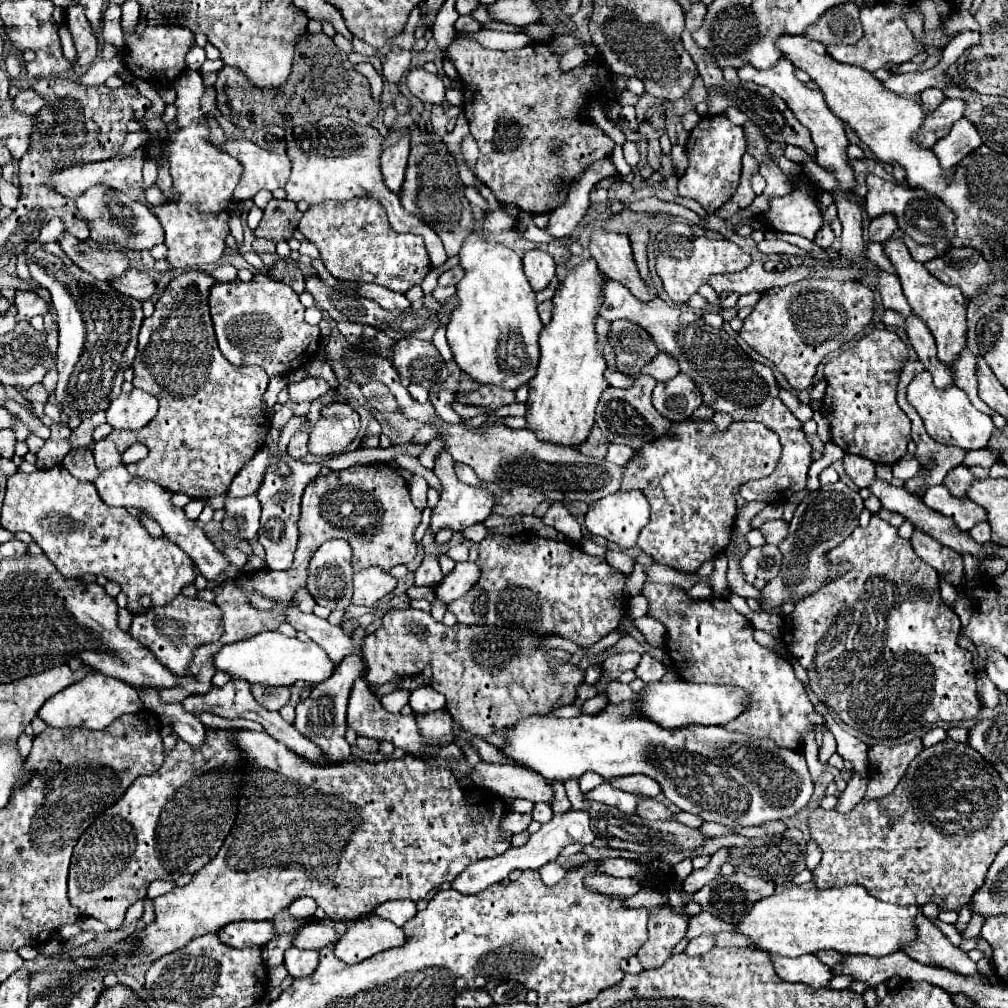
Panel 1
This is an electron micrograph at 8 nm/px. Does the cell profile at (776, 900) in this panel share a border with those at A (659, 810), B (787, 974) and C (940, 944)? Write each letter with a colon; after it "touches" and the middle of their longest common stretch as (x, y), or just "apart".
A: apart
B: touches (791, 956)
C: touches (915, 934)

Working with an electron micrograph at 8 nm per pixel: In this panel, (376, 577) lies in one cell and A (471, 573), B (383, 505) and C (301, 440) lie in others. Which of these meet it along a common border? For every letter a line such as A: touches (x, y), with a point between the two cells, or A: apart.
A: apart
B: touches (372, 566)
C: apart

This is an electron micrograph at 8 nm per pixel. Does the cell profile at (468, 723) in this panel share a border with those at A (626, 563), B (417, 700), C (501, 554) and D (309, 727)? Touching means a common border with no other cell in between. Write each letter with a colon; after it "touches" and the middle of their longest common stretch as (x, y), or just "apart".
A: apart
B: touches (439, 693)
C: touches (478, 624)
D: touches (364, 655)

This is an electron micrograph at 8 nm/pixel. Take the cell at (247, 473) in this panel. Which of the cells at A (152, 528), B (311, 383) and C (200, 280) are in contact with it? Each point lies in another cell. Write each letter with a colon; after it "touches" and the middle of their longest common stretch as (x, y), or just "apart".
A: apart
B: apart
C: touches (242, 467)

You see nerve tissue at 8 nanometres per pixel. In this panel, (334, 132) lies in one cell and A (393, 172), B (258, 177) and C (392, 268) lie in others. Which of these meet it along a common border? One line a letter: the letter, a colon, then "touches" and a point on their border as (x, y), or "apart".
A: touches (382, 176)
B: touches (290, 167)
C: touches (387, 219)

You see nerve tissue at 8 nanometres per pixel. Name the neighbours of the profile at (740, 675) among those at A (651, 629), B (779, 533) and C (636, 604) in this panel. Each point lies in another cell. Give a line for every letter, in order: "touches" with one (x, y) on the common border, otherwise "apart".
A: touches (664, 628)
B: apart
C: touches (648, 602)

